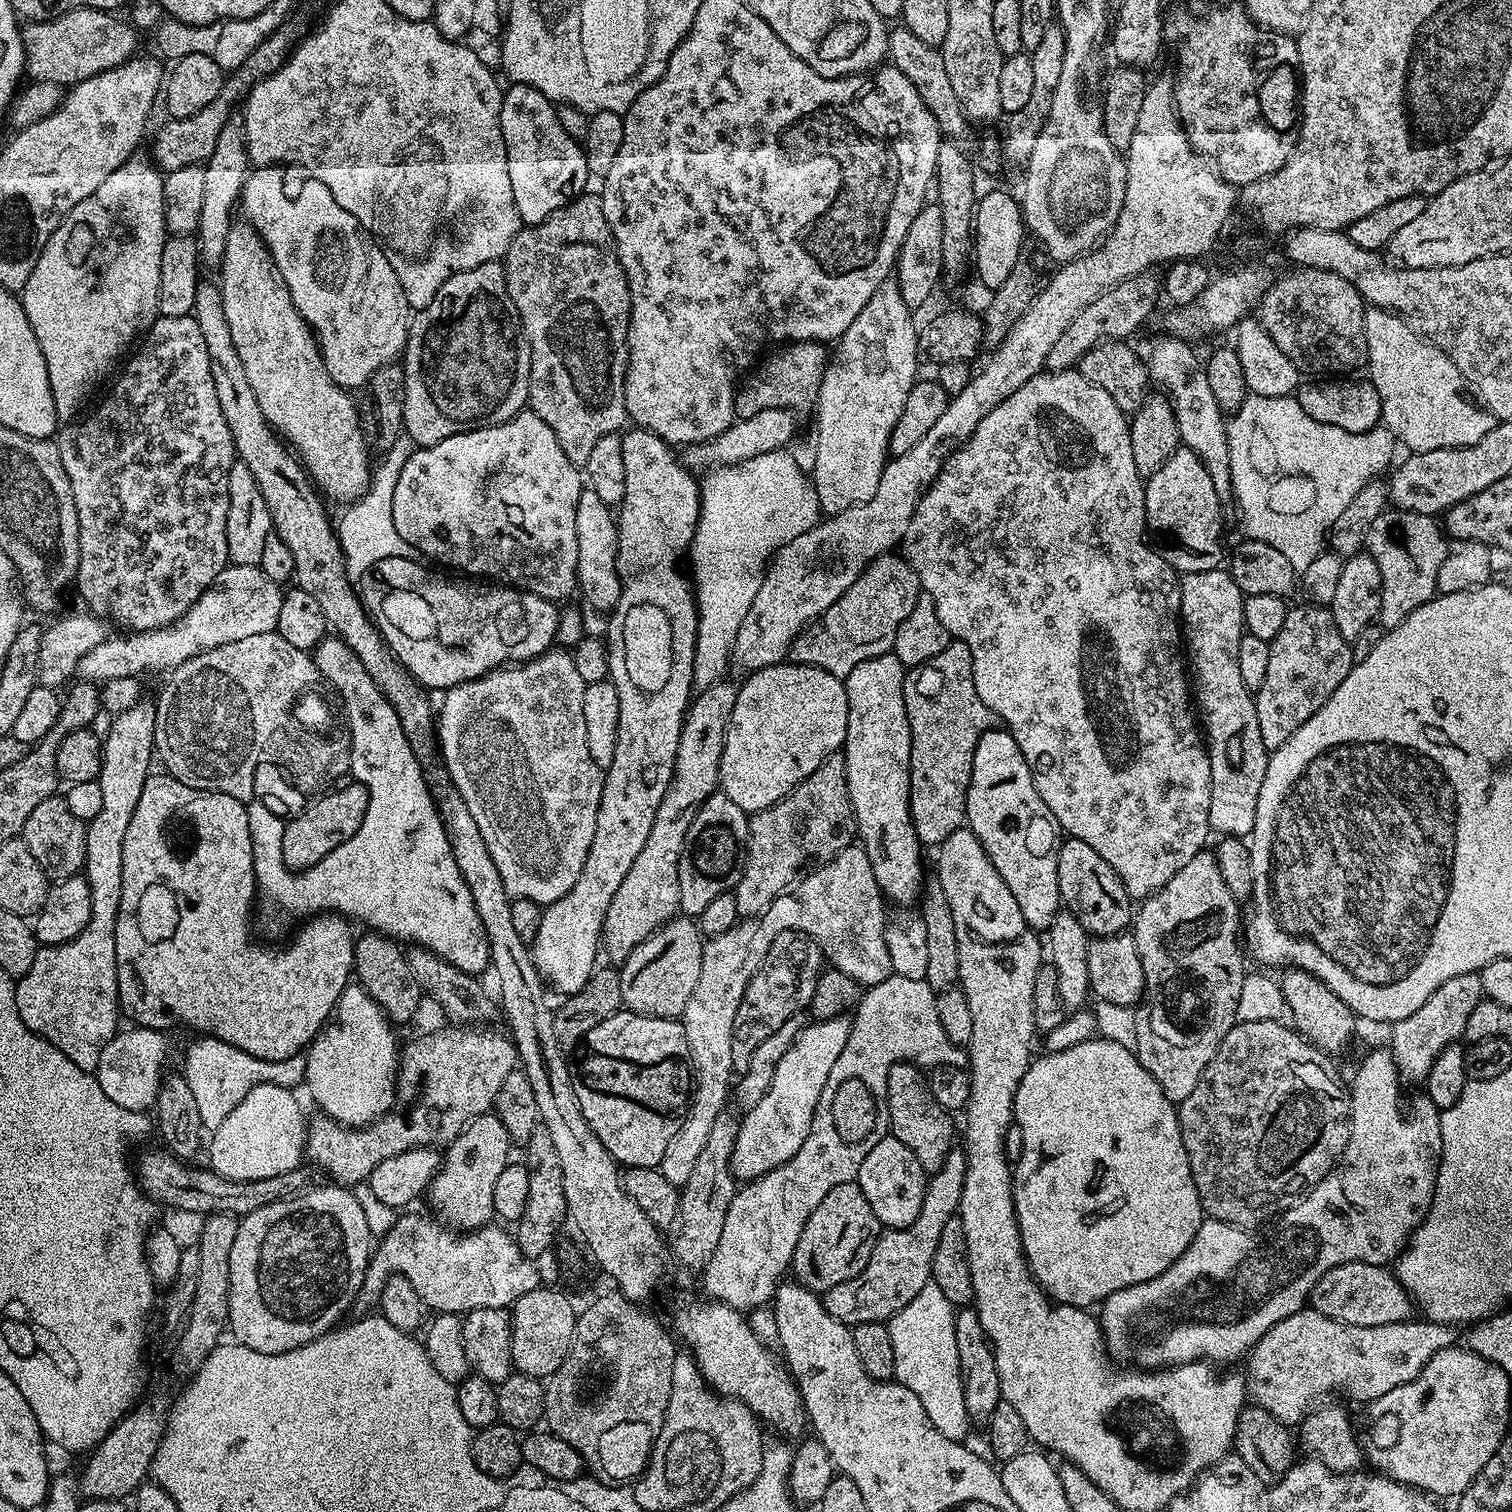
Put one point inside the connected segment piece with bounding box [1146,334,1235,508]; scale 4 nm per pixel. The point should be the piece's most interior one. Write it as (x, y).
(1173, 364)

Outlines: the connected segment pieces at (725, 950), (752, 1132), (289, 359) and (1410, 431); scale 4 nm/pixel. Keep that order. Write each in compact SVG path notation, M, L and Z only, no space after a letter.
M849 846L842 849L831 862L807 873L795 885L795 892L796 896L792 896L793 894L781 896L778 901L779 907L775 910L762 912L758 918L741 919L730 930L726 930L726 934L705 939L702 950L702 971L698 973L698 986L694 986L694 994L690 1002L686 1002L686 1010L682 1017L686 1042L690 1046L692 1055L694 1091L691 1093L690 1103L678 1126L678 1134L674 1134L670 1146L666 1146L666 1154L662 1154L659 1169L666 1178L666 1182L683 1186L688 1181L690 1174L694 1171L694 1162L698 1162L698 1154L702 1154L707 1140L710 1139L710 1129L714 1127L714 1118L718 1118L718 1114L725 1111L727 1104L724 1103L730 1100L730 1085L734 1080L730 1058L734 1014L738 1014L738 1006L742 1006L746 986L750 978L754 978L754 974L762 966L766 958L766 950L770 950L770 942L774 942L779 932L785 932L787 928L796 928L799 932L805 932L807 936L814 938L814 942L818 942L820 951L824 953L825 961L835 971L849 976L857 986L871 986L878 982L886 982L886 978L893 975L886 923L884 924L886 902L874 878L870 858L863 847Z
M844 1014L816 1020L804 1027L790 1050L778 1058L774 1082L770 1082L766 1098L743 1113L732 1151L732 1175L737 1181L751 1182L765 1176L802 1150L802 1142L806 1142L806 1134L810 1134L814 1122L818 1098L822 1098L822 1086L826 1086L826 1078L830 1078L830 1070L838 1054L842 1054L842 1046L846 1046L851 1029L852 1021Z
M247 222L233 223L230 234L226 238L226 250L222 262L218 266L218 283L220 293L222 294L222 306L226 310L226 323L230 325L230 335L234 337L234 346L238 350L238 354L242 357L242 367L246 369L246 379L249 380L250 386L254 386L254 395L258 397L258 406L262 406L262 414L266 414L266 418L272 423L273 429L287 443L291 449L298 455L300 462L304 465L311 481L319 488L325 497L329 496L332 500L344 500L343 502L351 502L360 499L365 492L368 491L372 482L373 465L368 464L368 452L370 453L370 445L364 438L364 429L362 427L362 419L360 420L360 412L356 409L356 404L352 401L353 393L346 388L339 388L330 378L330 374L324 365L324 359L320 353L319 343L313 333L312 328L304 319L302 314L298 314L298 310L294 306L294 302L290 298L290 290L286 286L286 278L282 278L282 274L278 270L278 266L274 262L274 258L270 254L268 244L260 237L252 225Z
M1365 307L1364 329L1368 347L1366 372L1372 385L1378 390L1378 398L1382 402L1383 423L1399 443L1401 440L1408 447L1409 453L1474 446L1474 442L1486 438L1486 434L1492 429L1494 417L1469 395L1464 376L1458 366L1450 362L1446 353L1435 348L1429 340L1423 340L1401 316L1387 308Z

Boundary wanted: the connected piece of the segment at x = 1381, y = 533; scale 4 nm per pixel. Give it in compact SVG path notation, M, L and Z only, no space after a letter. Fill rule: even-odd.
M1386 510L1374 518L1366 541L1366 551L1378 562L1378 574L1382 574L1382 602L1379 623L1385 629L1398 626L1418 606L1437 595L1438 566L1446 558L1449 541L1436 516L1417 512ZM1441 532L1441 533L1440 533Z

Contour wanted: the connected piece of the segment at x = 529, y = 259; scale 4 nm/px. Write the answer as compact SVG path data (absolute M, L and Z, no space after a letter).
M588 195L577 196L541 224L521 227L502 260L508 293L532 348L527 407L554 430L562 454L577 466L586 463L600 438L619 433L628 420L624 379L628 373L628 323L632 318L630 286L600 197Z

